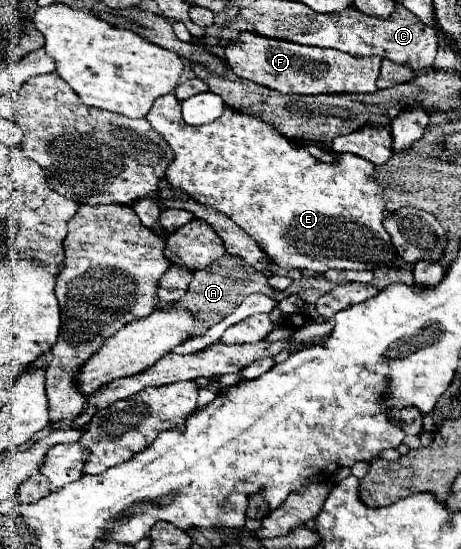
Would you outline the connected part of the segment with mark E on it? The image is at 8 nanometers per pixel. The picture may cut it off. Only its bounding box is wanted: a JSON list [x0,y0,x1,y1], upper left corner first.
[145,95,445,273]

